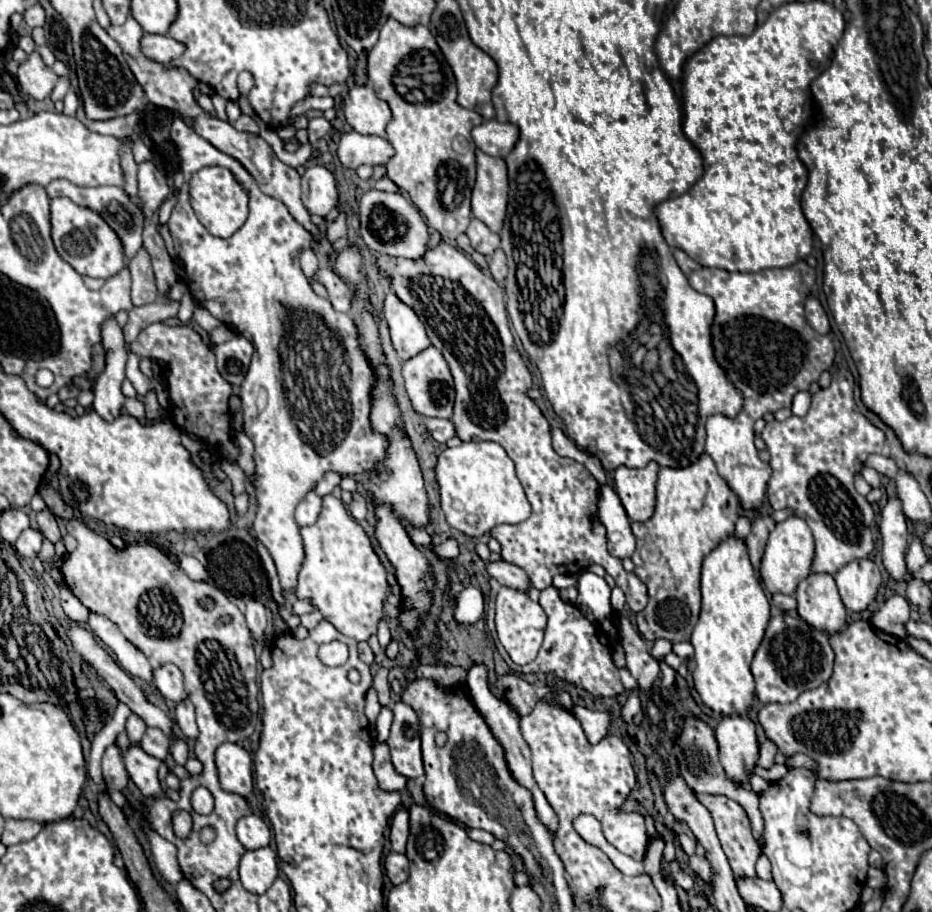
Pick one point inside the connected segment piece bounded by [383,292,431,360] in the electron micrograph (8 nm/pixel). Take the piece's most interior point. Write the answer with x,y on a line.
409,338

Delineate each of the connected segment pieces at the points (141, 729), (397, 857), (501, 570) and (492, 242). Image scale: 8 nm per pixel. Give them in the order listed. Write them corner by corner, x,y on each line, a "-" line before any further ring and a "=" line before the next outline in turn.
131,714
129,720
127,720
127,736
131,740
131,744
139,744
141,736
145,734
145,722
137,716
137,714
=
389,852
385,858
385,870
391,880
391,884
401,884
405,878
409,878
409,860
405,854
=
501,560
501,562
489,562
489,564
487,564
487,572
489,572
489,576
493,576
501,586
515,588
515,590
527,594
533,602
537,602
539,590
531,584
529,576
527,576
525,570
521,570
519,566
509,564
509,562
505,562
505,560
=
473,218
471,222
471,228
467,232
467,236
471,238
471,246
485,254
485,256
491,256
497,248
499,248
499,236
495,232
491,232
483,222
479,222
477,218

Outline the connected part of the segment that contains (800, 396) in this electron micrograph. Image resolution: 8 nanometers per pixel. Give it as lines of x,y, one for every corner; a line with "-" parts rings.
797,392
793,396
793,414
795,416
805,416
807,410
809,410
809,404
811,404
811,394
809,392

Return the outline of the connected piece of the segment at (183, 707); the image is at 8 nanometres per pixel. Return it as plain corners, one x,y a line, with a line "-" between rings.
183,700
175,706
175,720
187,738
193,738
193,740
197,738
199,730
197,730
197,722
195,722
195,706
191,700

